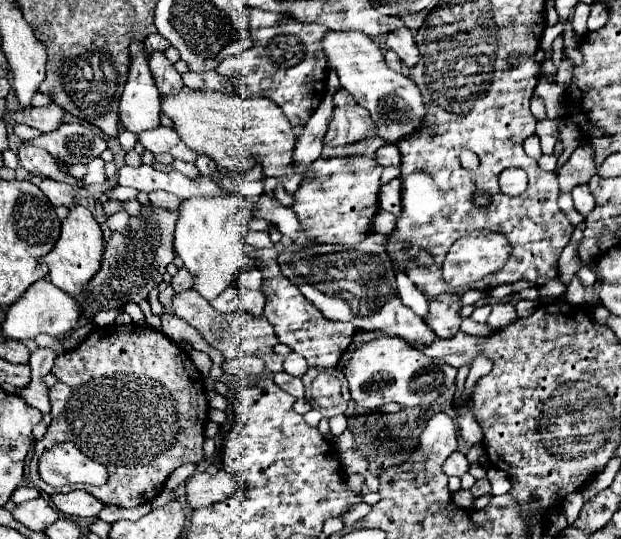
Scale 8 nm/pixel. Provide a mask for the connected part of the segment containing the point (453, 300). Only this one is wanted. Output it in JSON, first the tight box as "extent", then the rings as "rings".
{"extent":[425,296,459,338],"rings":[[[439,296],[429,302],[429,314],[425,322],[433,328],[439,338],[453,338],[459,332],[459,298],[457,296]]]}

